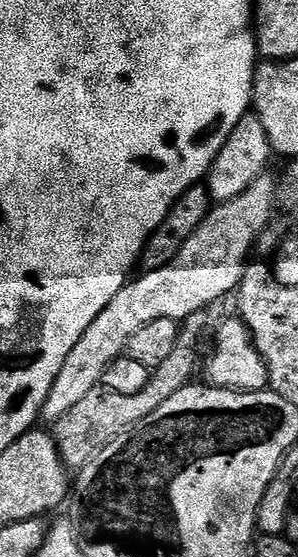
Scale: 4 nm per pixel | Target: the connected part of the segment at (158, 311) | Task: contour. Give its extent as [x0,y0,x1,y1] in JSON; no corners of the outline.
[41,176,279,424]

